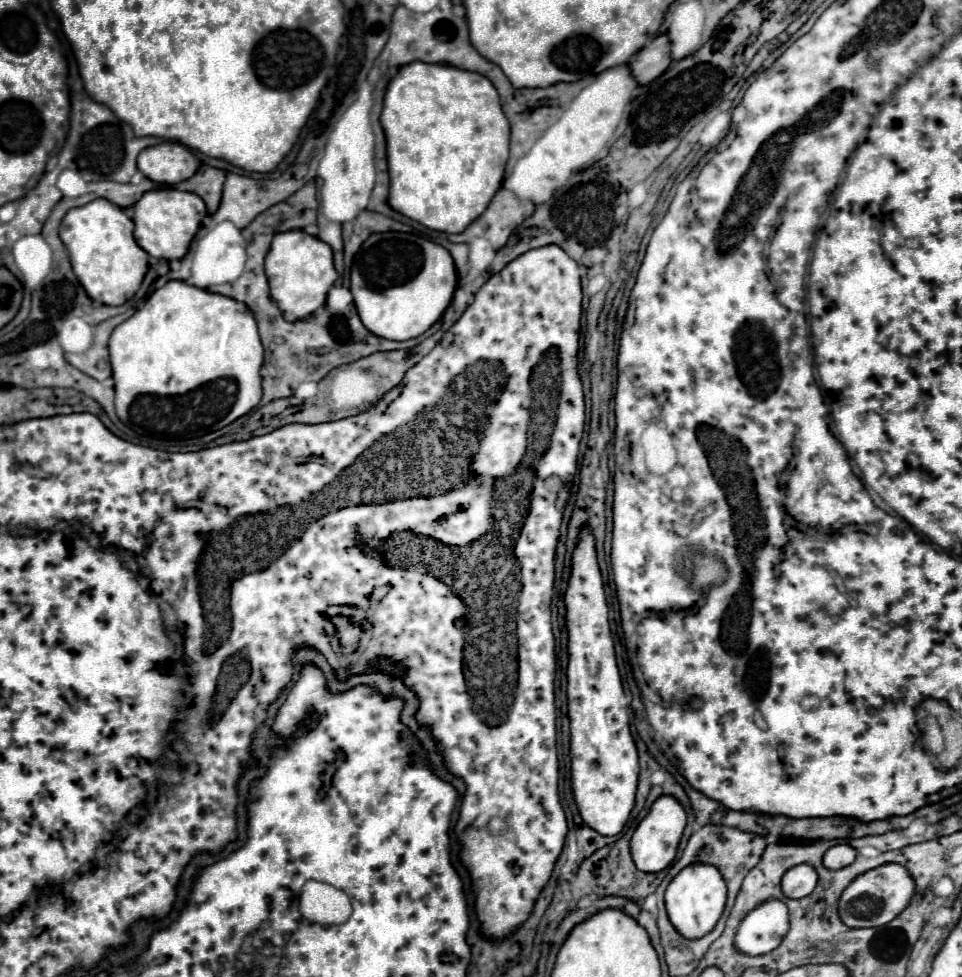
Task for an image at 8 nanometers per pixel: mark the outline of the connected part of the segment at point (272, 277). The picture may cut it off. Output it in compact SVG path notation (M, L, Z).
M300 231L278 233L272 241L272 249L266 257L266 277L272 289L272 299L284 309L284 317L300 319L312 315L326 303L328 289L336 281L336 269L332 263L332 249L320 239Z

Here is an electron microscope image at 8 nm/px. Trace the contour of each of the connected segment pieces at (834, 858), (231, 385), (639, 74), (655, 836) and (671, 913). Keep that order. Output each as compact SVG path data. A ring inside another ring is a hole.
M834 845L826 851L824 855L824 867L828 869L842 869L852 865L852 861L856 859L856 849L850 845Z
M168 281L162 289L156 289L148 297L148 301L142 309L138 309L130 319L126 319L124 323L120 323L114 329L108 349L110 349L110 361L112 361L112 377L116 383L114 385L114 389L116 389L116 413L124 425L128 425L130 429L134 429L140 435L150 435L150 437L158 437L158 439L166 439L166 435L176 437L176 439L200 437L200 435L206 435L210 431L222 429L222 427L230 425L232 421L236 421L238 417L246 415L250 409L254 409L258 405L258 401L262 397L260 367L262 367L264 349L260 343L260 335L258 335L258 327L256 327L256 319L254 319L252 311L240 301L198 289L194 285L188 285L186 281Z
M666 33L656 35L644 49L640 49L630 61L630 69L634 79L640 85L648 85L650 81L654 81L656 77L660 77L668 65L670 65L672 57L670 57L670 39Z
M672 795L658 797L630 839L630 851L632 851L632 859L634 859L636 867L646 873L656 873L656 871L662 871L664 867L668 867L672 863L672 859L676 857L684 827L686 827L686 811L680 805L680 801L674 799Z
M692 863L684 867L666 887L666 911L672 925L684 937L702 937L710 933L726 905L726 881L714 865Z

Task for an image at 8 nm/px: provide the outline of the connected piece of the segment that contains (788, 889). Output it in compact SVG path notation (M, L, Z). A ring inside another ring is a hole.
M796 865L792 867L786 875L784 875L784 881L782 881L782 889L784 889L784 895L792 897L792 899L800 899L800 897L806 897L814 891L818 883L818 873L812 865Z

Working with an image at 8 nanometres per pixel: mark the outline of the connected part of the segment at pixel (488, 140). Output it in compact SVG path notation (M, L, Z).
M408 63L386 87L380 123L388 143L388 203L394 211L444 233L462 233L480 217L502 185L510 141L498 93L484 75L452 65Z

